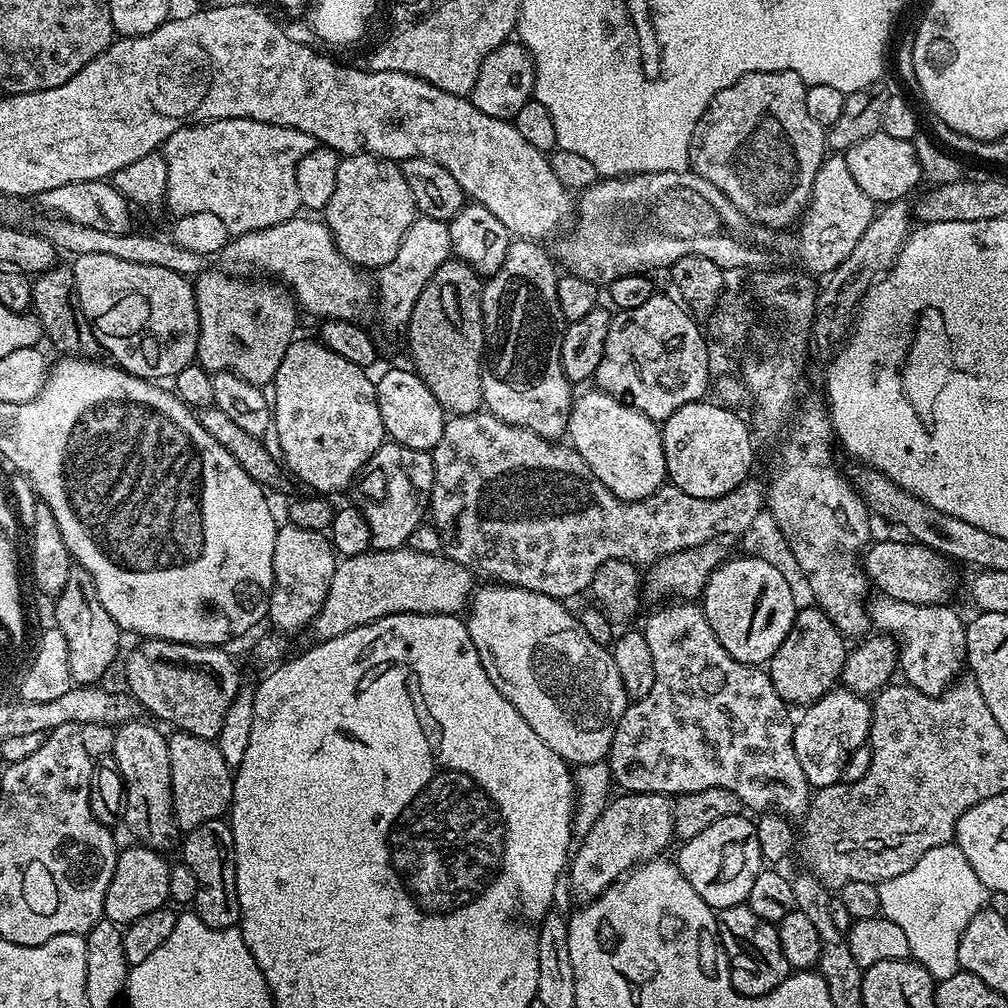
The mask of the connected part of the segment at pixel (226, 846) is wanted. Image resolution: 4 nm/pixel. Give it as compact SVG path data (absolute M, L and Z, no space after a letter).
M221 818L202 822L182 840L184 856L182 863L194 870L194 878L198 878L198 894L194 911L196 915L211 928L234 928L240 922L240 903L236 889L236 859L234 858L234 834L231 823Z

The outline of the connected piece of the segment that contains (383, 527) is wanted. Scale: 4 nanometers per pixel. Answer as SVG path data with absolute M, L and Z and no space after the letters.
M386 442L368 460L355 481L355 507L367 520L375 551L403 547L418 525L423 523L431 505L433 460L427 452Z

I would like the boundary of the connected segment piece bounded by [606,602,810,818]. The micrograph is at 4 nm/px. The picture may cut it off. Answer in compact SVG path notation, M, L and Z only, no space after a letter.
M668 602L665 608L652 612L648 621L642 625L642 631L650 646L650 654L654 654L654 686L646 698L634 700L629 703L628 709L622 714L622 722L618 722L618 730L612 739L612 745L606 757L611 779L615 787L629 792L663 792L665 794L683 794L697 792L698 790L710 790L721 788L738 794L741 805L759 810L775 809L781 816L800 818L807 813L810 803L810 785L806 774L802 774L802 766L798 762L798 754L794 754L794 742L792 741L793 717L788 717L789 705L774 690L767 671L763 667L754 664L743 664L735 660L727 650L718 642L714 630L710 630L710 622L706 618L703 607L696 602Z

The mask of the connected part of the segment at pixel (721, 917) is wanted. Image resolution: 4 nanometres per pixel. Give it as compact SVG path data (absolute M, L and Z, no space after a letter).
M747 903L719 909L716 925L724 952L728 955L728 967L732 969L732 986L737 992L743 996L765 996L789 976L786 954L782 954L778 942L777 925L758 918Z

